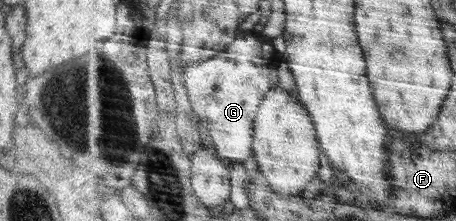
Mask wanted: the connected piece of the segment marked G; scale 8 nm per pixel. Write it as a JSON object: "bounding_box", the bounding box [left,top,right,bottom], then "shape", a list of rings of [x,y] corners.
{"bounding_box":[186,32,286,163],"shape":[[[245,32],[221,55],[192,65],[186,71],[186,89],[192,109],[208,124],[214,148],[232,163],[242,163],[255,153],[254,127],[268,93],[281,88],[281,63],[286,58],[274,49],[272,38],[264,32]]]}

